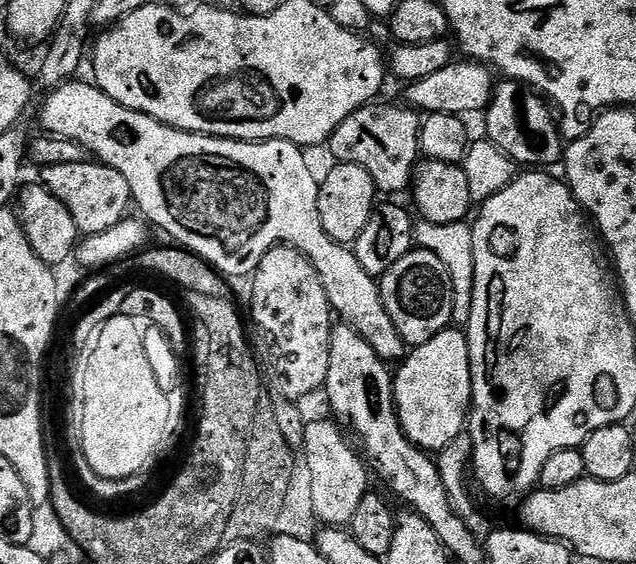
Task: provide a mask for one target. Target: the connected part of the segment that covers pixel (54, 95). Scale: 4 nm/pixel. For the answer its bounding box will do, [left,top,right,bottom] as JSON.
[40,78,406,362]

